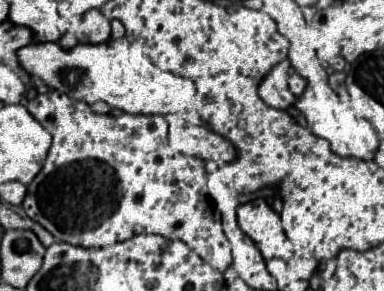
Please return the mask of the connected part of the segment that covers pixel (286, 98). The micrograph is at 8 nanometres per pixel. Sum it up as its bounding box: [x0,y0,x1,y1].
[258,61,296,109]

